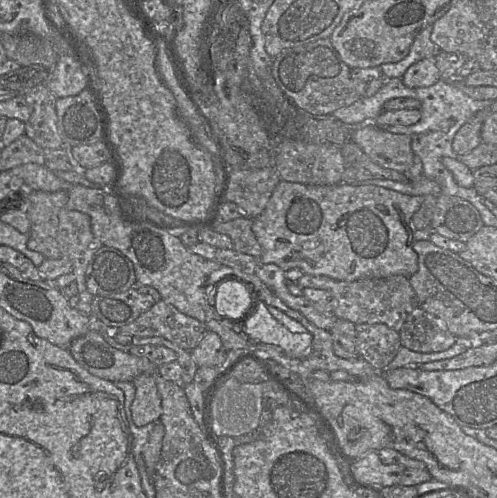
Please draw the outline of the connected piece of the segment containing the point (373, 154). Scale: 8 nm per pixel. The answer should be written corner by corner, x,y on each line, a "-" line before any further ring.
368,122
352,133
352,141
382,168
404,173
412,166
414,153
409,135
393,134

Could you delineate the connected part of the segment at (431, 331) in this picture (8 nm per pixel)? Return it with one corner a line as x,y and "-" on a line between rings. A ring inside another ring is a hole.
420,307
408,315
398,333
401,346
419,353
441,352
456,342
439,318

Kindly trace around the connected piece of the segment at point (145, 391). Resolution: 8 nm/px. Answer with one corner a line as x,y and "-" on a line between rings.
140,374
132,380
135,397
131,405
132,419
136,426
157,422
162,415
162,401
155,378

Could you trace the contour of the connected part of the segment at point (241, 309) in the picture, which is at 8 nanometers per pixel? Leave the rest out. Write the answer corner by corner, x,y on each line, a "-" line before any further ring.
224,279
213,288
211,305
218,315
240,323
242,315
252,305
252,297
241,281

